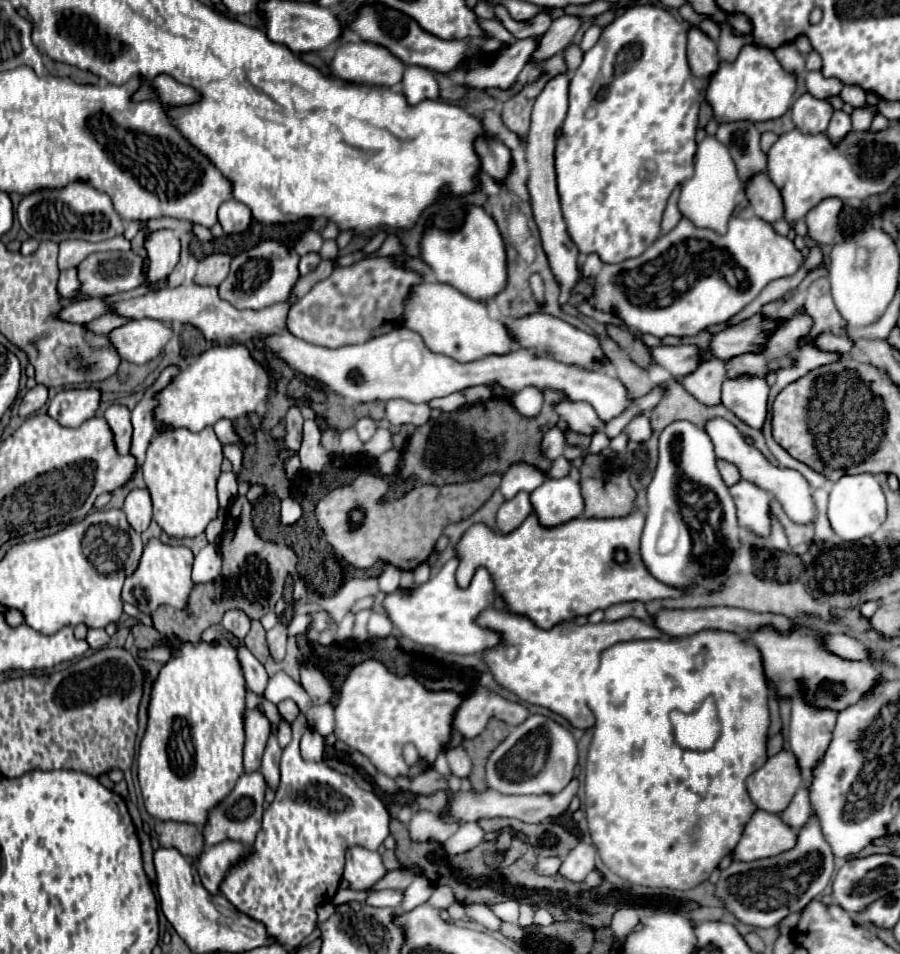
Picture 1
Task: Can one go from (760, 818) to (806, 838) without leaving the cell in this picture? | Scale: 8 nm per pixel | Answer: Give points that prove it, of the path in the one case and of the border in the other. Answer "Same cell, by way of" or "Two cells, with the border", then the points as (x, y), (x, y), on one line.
Two cells, with the border (734, 860), (753, 862), (758, 861), (759, 859), (776, 857), (778, 854), (787, 853), (787, 851), (794, 849), (794, 846), (797, 845), (797, 831)

